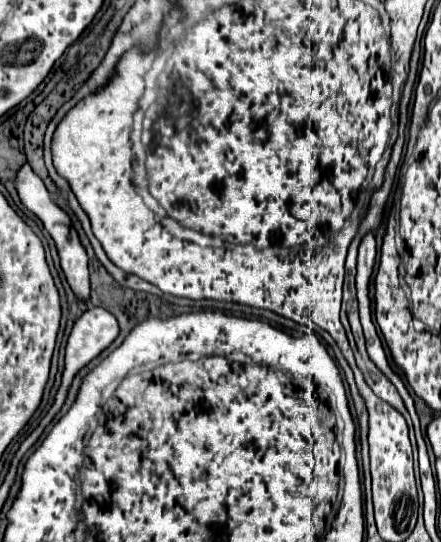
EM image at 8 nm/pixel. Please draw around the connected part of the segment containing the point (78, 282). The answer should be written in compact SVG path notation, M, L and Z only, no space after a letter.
M24 164L20 170L18 170L18 176L16 176L16 190L18 190L18 196L22 200L22 204L34 212L42 222L44 222L44 228L48 230L48 234L52 236L52 240L56 242L56 248L58 248L58 256L60 256L60 266L66 274L66 280L70 284L70 288L74 290L74 294L80 298L80 300L88 300L90 298L90 282L88 282L88 256L86 256L86 250L84 246L80 244L80 238L78 238L78 232L74 230L72 222L70 222L70 216L50 200L50 194L44 186L44 182L32 172L32 168L28 164Z

